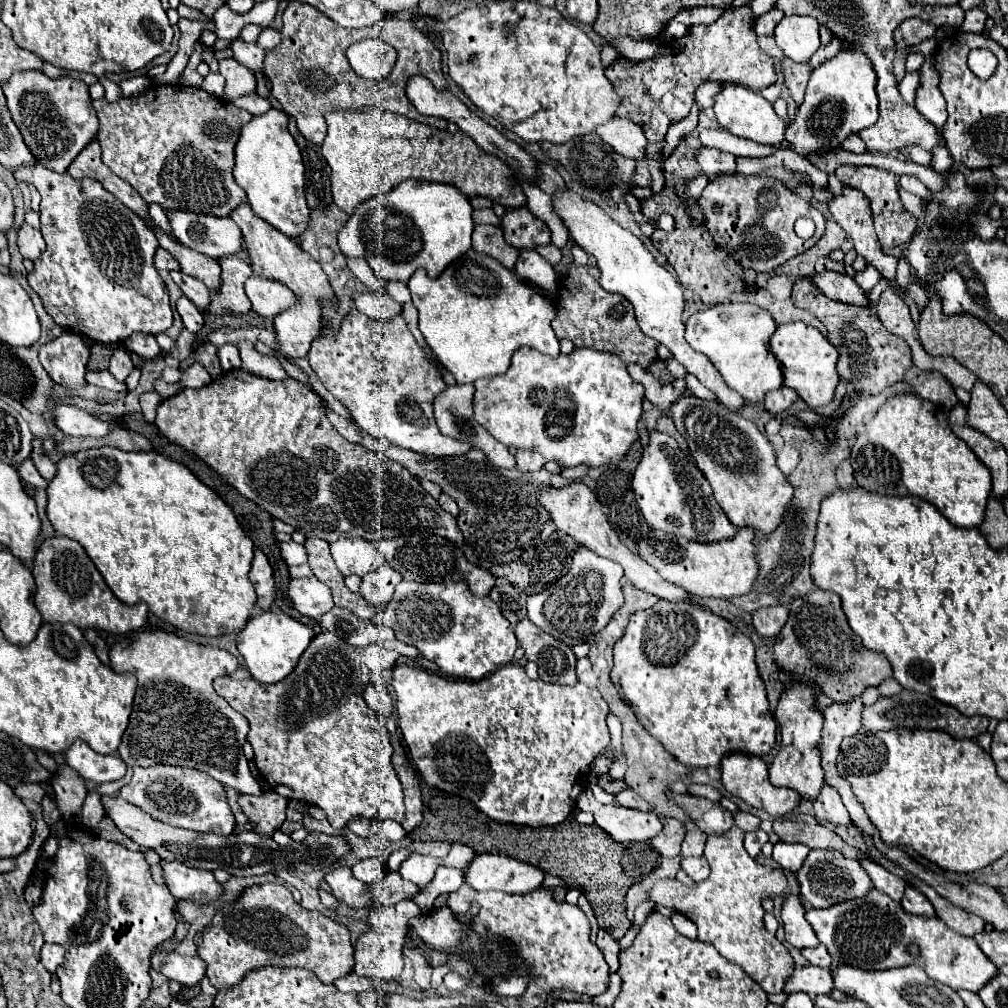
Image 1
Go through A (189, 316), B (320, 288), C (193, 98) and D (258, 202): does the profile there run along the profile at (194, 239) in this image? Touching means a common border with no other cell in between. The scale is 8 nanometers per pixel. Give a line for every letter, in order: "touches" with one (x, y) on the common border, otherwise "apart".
A: apart
B: touches (239, 230)
C: touches (197, 213)
D: apart

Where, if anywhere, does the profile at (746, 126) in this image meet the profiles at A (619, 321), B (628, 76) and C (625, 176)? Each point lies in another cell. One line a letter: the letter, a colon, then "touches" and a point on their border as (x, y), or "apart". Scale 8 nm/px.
A: apart
B: touches (742, 84)
C: apart

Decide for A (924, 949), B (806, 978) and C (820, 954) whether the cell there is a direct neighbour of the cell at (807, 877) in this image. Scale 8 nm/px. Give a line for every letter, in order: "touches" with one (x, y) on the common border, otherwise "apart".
A: touches (842, 902)
B: apart
C: apart

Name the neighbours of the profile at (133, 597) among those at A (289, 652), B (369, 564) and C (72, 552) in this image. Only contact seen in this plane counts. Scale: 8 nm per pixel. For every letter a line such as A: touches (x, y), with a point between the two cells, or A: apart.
A: touches (247, 622)
B: apart
C: touches (101, 573)

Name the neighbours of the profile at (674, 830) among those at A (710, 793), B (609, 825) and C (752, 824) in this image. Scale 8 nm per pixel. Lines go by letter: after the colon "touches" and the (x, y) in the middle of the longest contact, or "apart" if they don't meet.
A: apart
B: touches (659, 831)
C: apart

